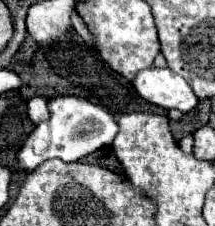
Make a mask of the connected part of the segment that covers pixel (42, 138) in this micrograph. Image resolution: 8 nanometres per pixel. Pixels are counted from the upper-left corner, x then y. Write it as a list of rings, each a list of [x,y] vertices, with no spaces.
[[[55,97],[49,101],[49,111],[51,119],[39,123],[19,151],[19,167],[25,171],[33,171],[39,163],[51,157],[59,157],[65,163],[79,161],[81,157],[111,145],[119,131],[113,115],[107,109],[93,105],[81,97]]]

